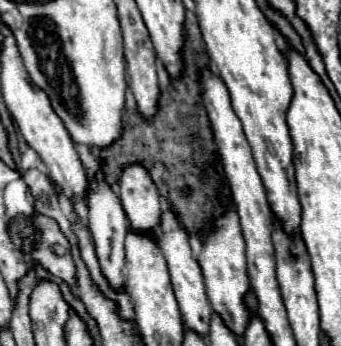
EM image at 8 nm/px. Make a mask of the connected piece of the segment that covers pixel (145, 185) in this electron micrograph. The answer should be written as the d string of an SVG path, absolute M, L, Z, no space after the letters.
M128 163L120 173L120 201L130 219L130 227L138 233L154 229L160 223L160 197L142 163Z

